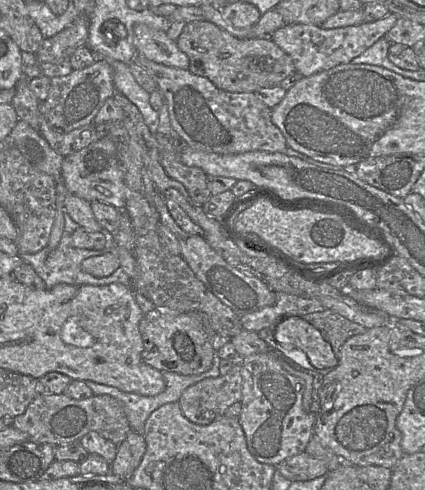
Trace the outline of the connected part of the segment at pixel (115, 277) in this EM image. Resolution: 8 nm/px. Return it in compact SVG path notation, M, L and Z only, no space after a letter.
M64 230L64 234L55 249L50 249L47 246L36 253L19 254L24 261L28 262L36 271L36 273L45 282L45 287L51 289L58 284L68 285L106 285L110 283L121 283L131 286L130 277L119 266L111 275L105 277L95 277L81 268L81 263L84 259L101 255L105 250L94 250L85 248L76 248L72 245L71 233Z

